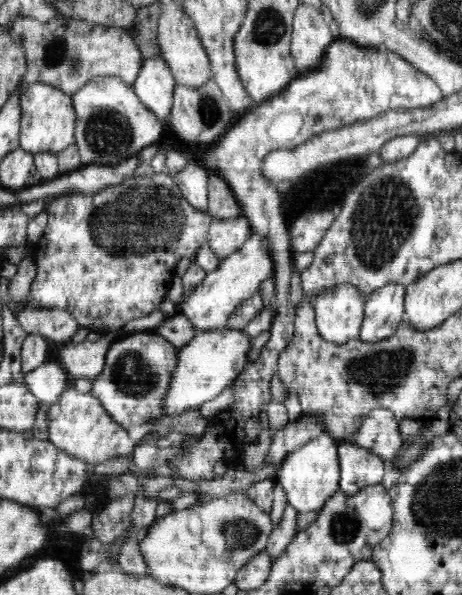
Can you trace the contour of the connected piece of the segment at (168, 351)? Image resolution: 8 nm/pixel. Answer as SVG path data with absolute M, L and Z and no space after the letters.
M136 332L109 346L103 370L94 378L91 393L124 430L154 422L162 416L161 398L176 364L177 348L153 332Z

